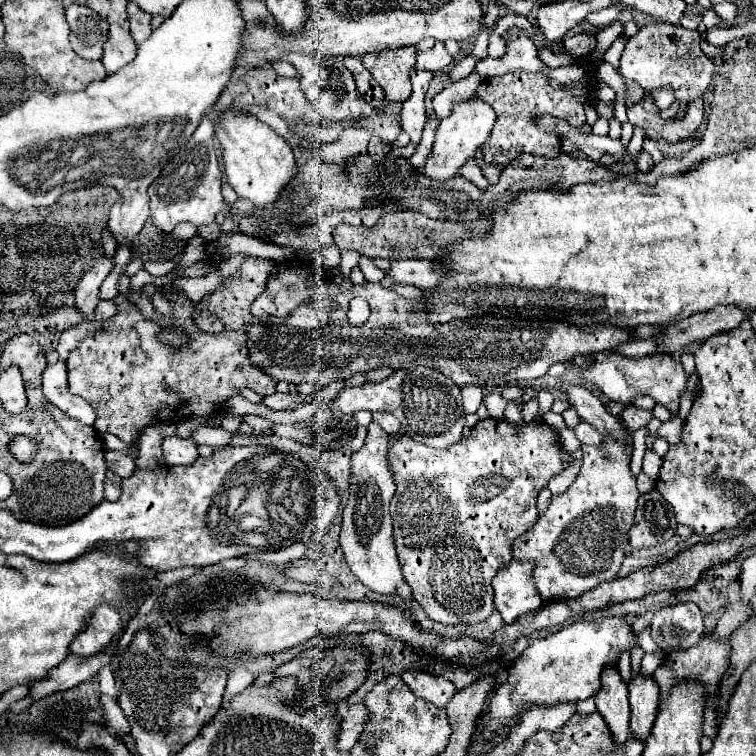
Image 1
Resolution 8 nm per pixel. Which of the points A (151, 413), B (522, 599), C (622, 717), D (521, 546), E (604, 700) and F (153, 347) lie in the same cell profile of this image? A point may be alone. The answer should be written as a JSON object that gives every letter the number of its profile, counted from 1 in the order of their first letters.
{"A":1,"B":2,"C":3,"D":4,"E":3,"F":1}

